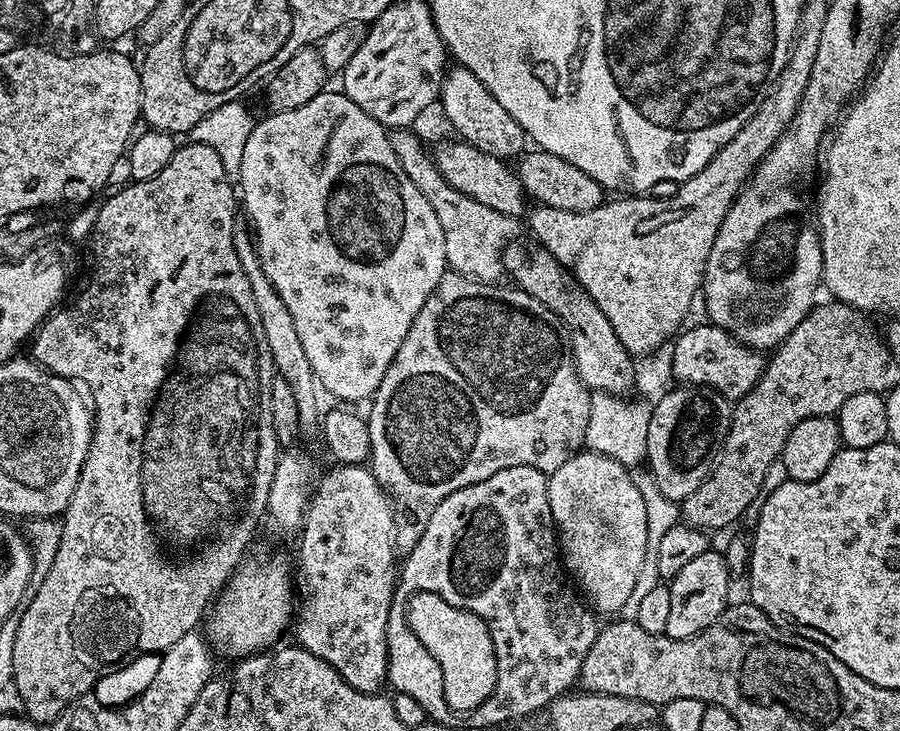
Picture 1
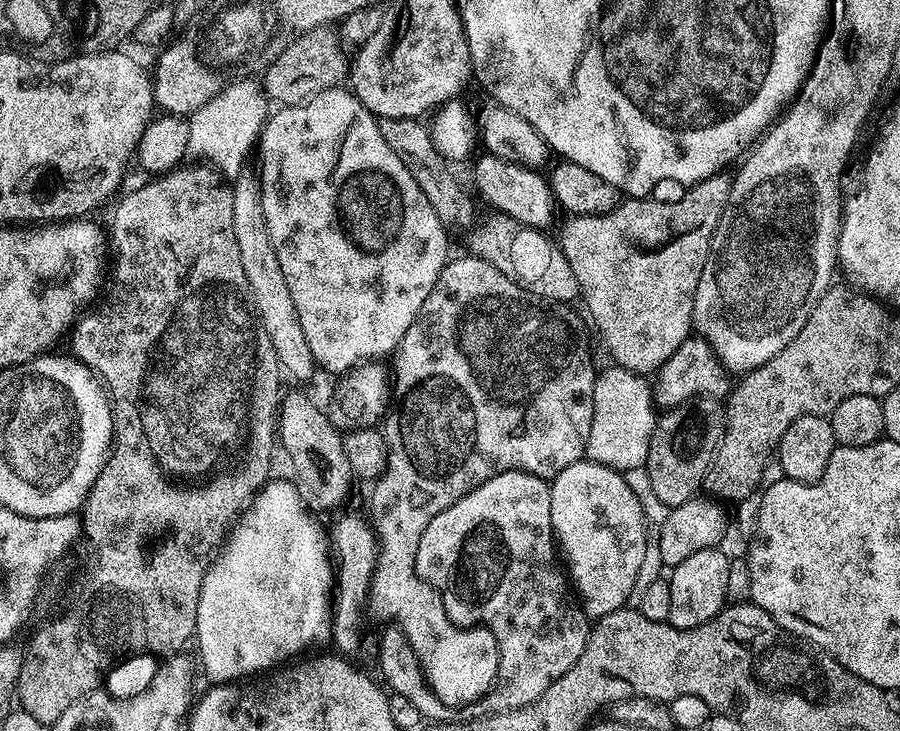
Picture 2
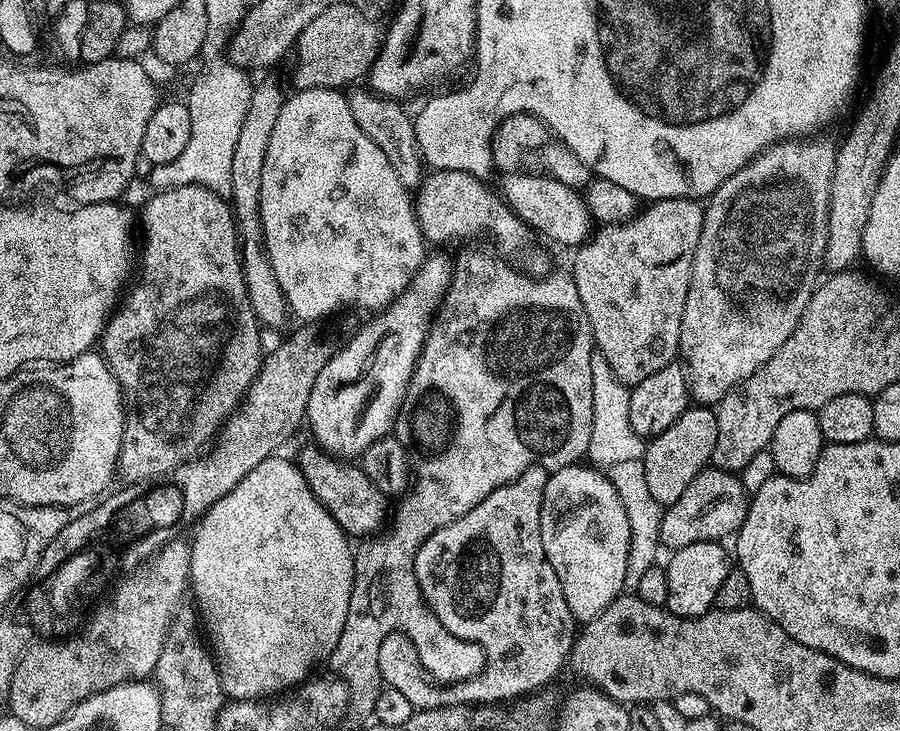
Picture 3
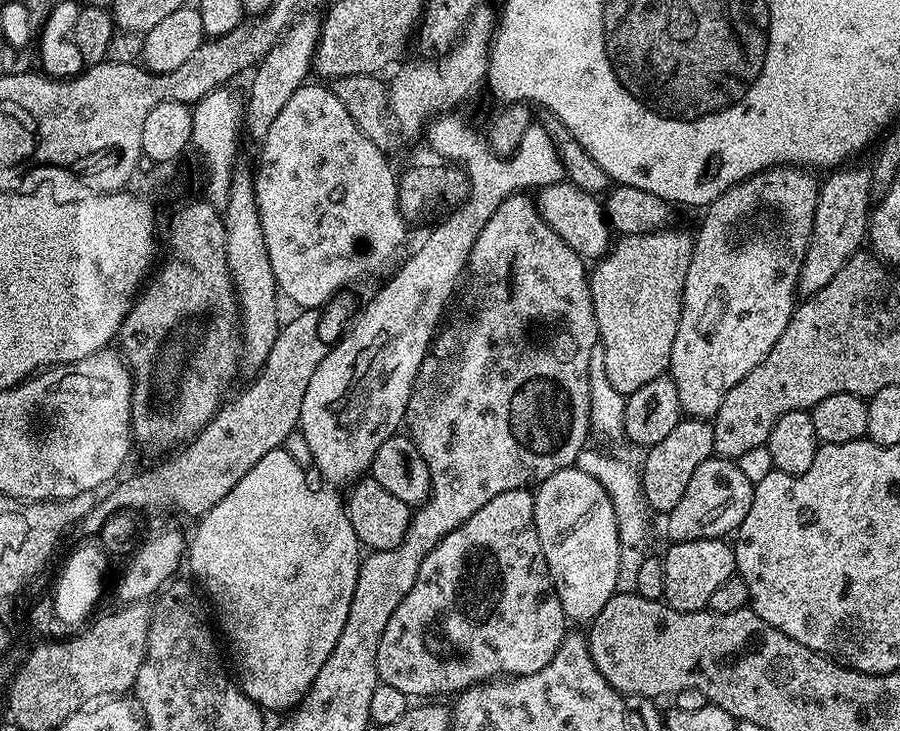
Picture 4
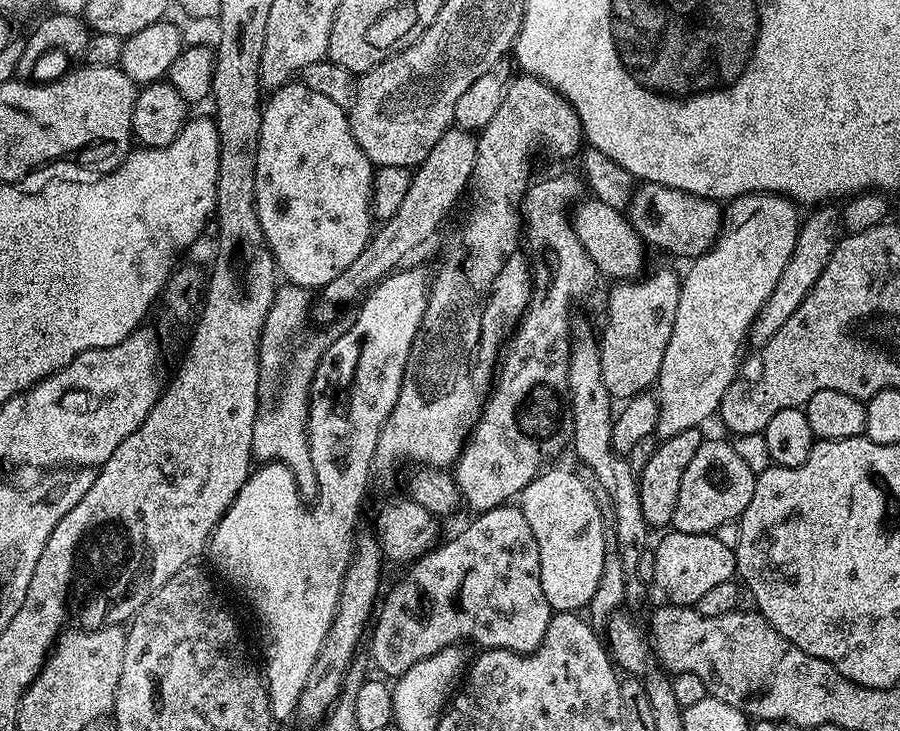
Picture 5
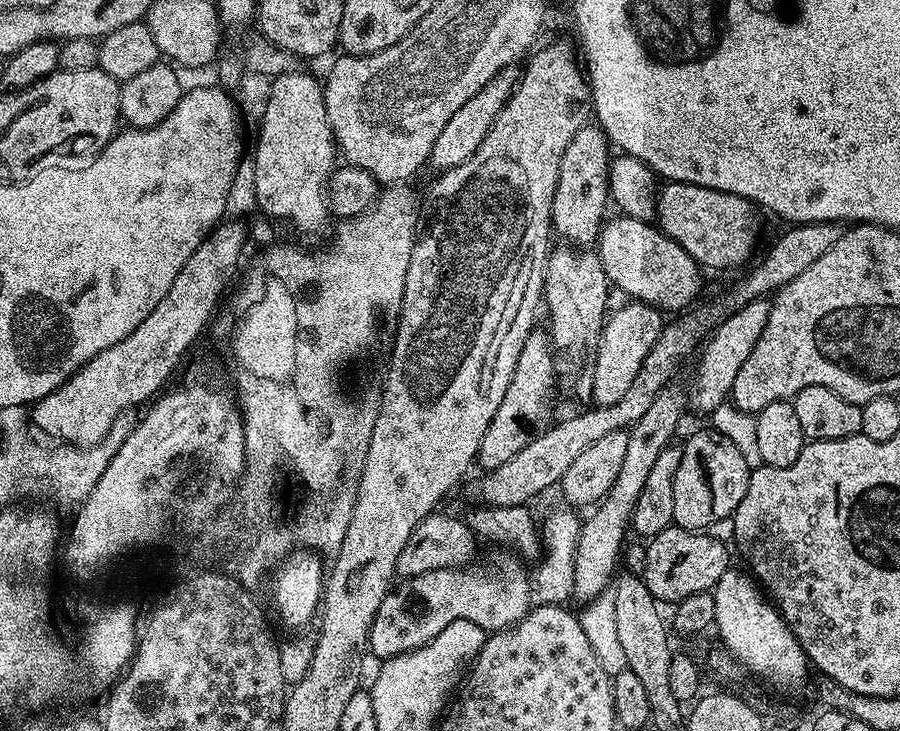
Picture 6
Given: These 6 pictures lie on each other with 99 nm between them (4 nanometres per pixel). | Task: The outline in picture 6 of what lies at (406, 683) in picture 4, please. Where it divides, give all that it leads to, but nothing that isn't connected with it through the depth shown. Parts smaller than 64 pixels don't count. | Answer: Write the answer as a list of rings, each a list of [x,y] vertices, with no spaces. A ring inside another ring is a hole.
[[[512,558],[508,568],[492,568],[489,572],[468,572],[463,568],[439,568],[426,574],[409,576],[397,583],[382,598],[378,614],[368,635],[367,647],[379,658],[400,656],[429,644],[450,626],[450,622],[469,620],[485,633],[501,632],[516,624],[534,604],[534,584],[530,572],[519,559]]]

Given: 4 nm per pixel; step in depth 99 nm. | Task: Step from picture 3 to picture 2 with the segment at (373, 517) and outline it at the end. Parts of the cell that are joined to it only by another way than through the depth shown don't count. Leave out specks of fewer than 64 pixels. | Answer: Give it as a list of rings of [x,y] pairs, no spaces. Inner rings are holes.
[[[283,393],[278,409],[278,444],[288,455],[288,464],[292,467],[290,476],[298,494],[313,513],[320,514],[323,508],[336,508],[351,494],[354,475],[344,453],[341,429],[306,393]]]

